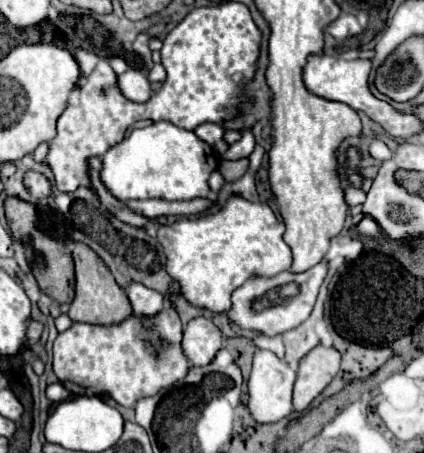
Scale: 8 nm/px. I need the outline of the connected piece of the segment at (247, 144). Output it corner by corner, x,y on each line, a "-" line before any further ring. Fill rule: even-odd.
240,130
240,134
242,134
242,138
236,144
232,144
222,158
228,158
228,160
248,158
248,154
254,150
254,136
250,130

